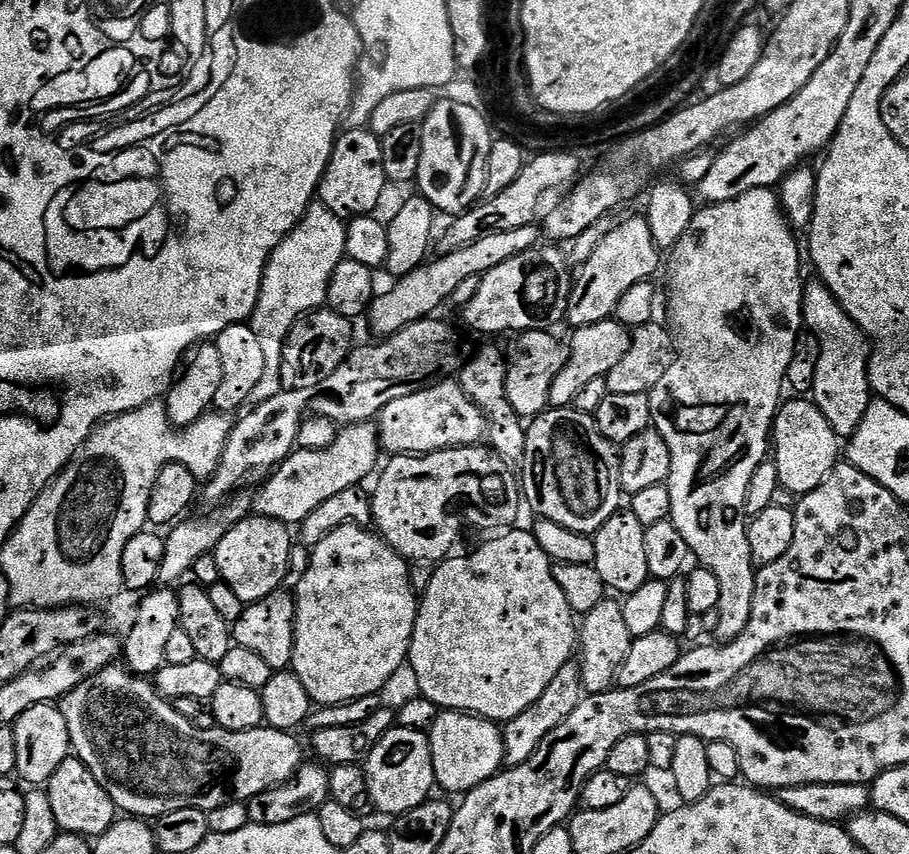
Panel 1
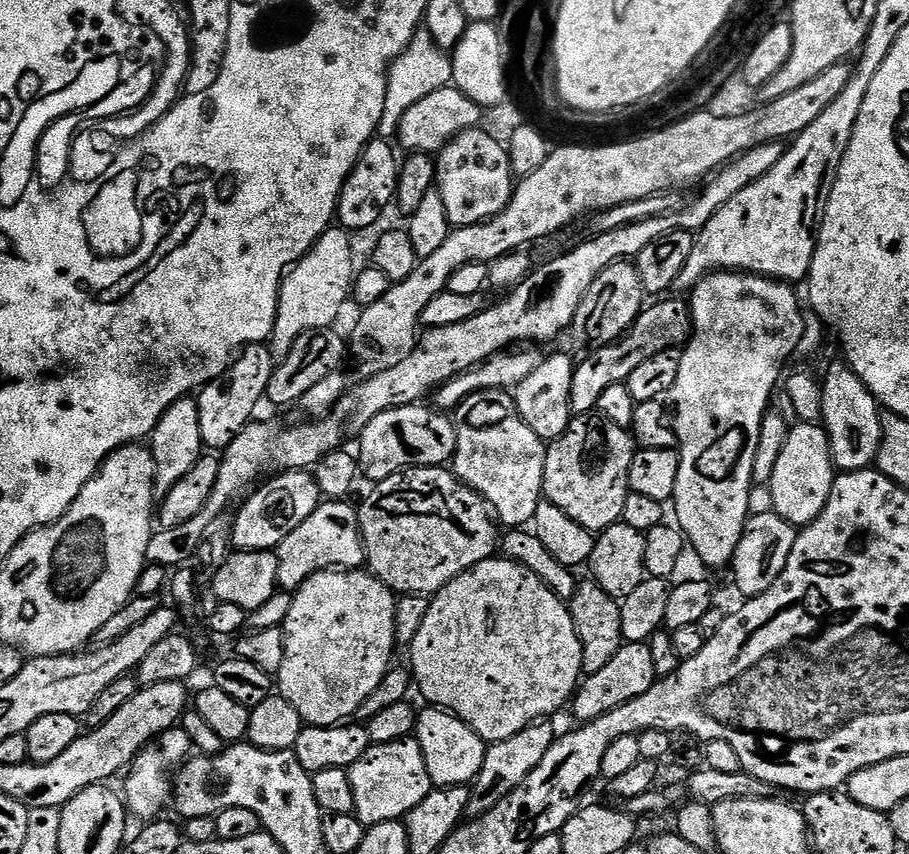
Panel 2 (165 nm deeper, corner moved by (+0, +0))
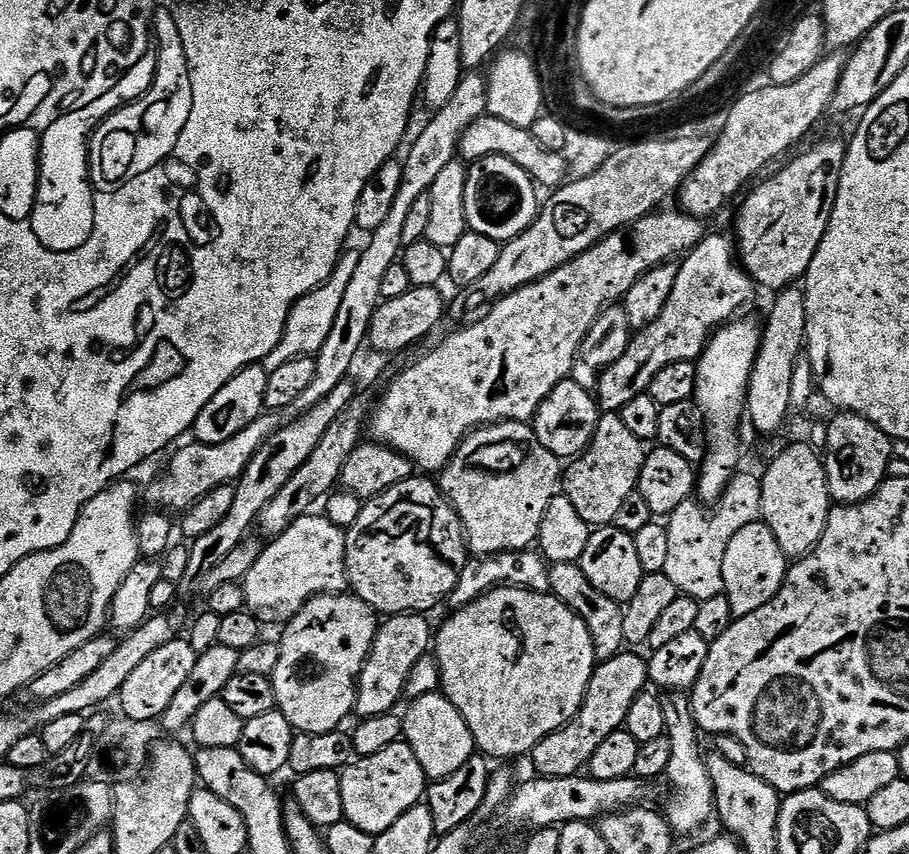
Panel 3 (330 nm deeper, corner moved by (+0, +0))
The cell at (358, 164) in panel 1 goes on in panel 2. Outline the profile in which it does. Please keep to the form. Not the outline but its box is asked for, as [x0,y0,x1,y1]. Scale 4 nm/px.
[336,138,402,234]

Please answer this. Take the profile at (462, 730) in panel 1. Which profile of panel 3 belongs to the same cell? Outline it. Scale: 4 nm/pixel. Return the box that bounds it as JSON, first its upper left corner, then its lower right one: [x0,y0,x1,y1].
[402,692,477,781]

